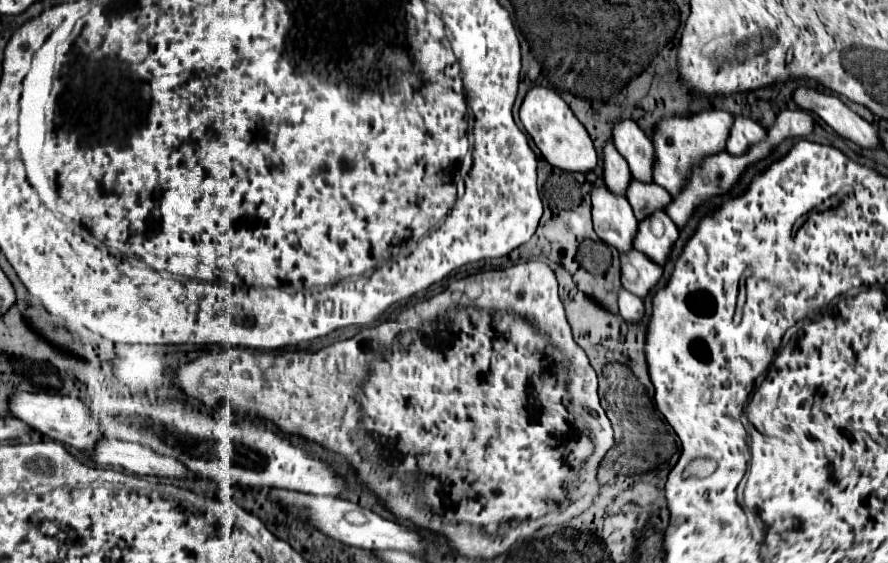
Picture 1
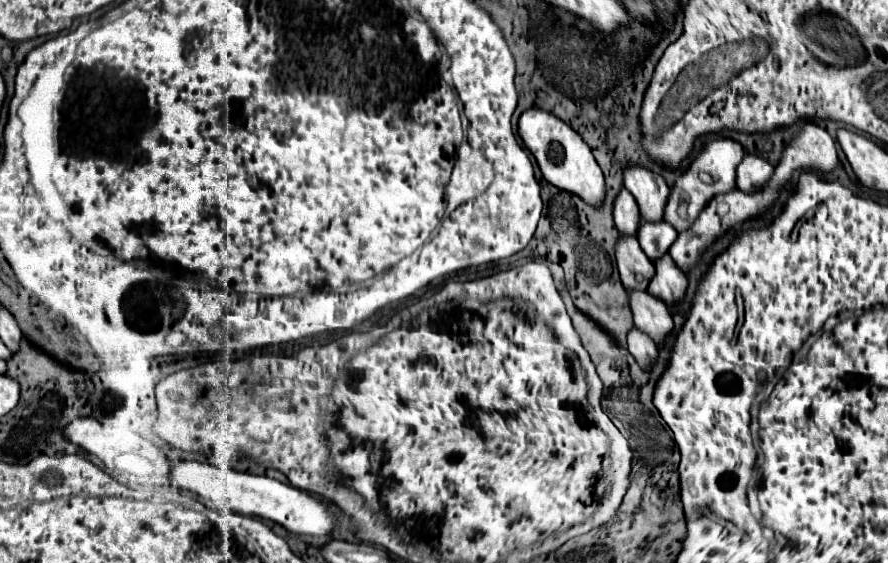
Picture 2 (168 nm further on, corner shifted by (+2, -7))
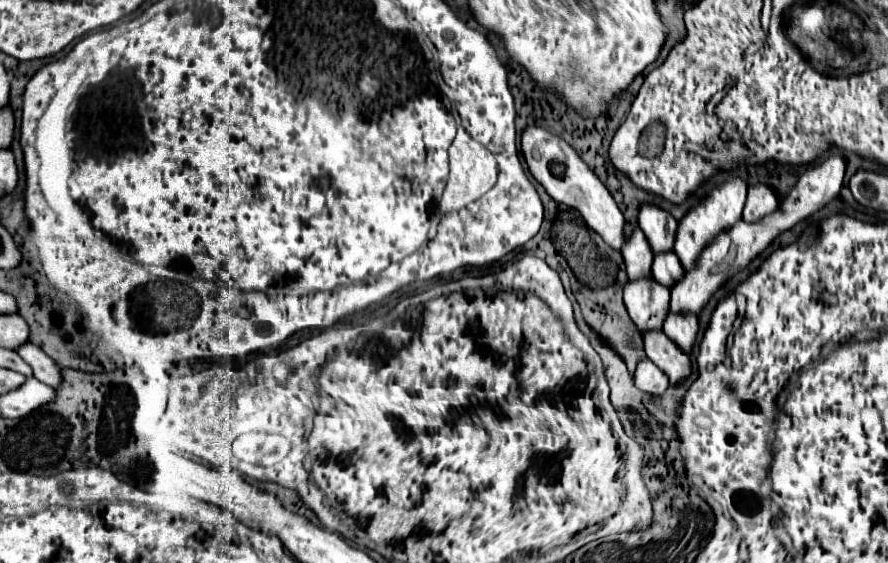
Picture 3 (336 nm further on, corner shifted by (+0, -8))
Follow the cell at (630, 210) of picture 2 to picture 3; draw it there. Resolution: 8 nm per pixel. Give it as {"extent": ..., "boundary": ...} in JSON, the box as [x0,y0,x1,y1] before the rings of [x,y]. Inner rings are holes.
{"extent":[623,229,653,281],"boundary":[[[635,229],[635,233],[625,241],[623,259],[625,259],[627,275],[631,281],[651,275],[649,269],[653,263],[653,253],[651,253],[649,243],[645,241],[645,235],[641,233],[641,229]]]}

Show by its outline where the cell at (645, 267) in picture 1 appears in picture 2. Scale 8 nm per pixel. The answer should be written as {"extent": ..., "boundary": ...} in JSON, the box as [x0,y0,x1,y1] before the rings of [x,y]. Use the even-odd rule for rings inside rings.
{"extent":[627,290,673,344],"boundary":[[[627,290],[629,306],[637,328],[643,328],[659,344],[673,328],[667,304],[647,290]]]}

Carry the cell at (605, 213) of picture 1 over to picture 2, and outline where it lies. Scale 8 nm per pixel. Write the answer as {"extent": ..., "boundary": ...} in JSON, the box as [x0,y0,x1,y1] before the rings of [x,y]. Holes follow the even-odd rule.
{"extent":[615,234,651,288],"boundary":[[[619,234],[615,242],[615,256],[625,288],[647,288],[647,280],[651,278],[651,260],[641,250],[637,238]]]}

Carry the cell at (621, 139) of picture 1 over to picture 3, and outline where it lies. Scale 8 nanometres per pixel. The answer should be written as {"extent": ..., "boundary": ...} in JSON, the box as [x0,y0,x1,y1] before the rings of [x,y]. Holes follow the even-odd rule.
{"extent":[639,205,677,255],"boundary":[[[643,205],[639,211],[639,227],[645,233],[649,247],[655,255],[673,251],[677,221],[667,211],[653,205]]]}

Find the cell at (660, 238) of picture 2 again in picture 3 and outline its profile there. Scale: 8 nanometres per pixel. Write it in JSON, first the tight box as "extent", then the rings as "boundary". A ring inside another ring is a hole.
{"extent":[653,253,683,287],"boundary":[[[659,253],[655,255],[653,259],[653,279],[659,283],[659,285],[665,285],[665,287],[673,287],[681,281],[683,277],[683,269],[681,269],[681,263],[677,261],[677,255],[675,253]]]}

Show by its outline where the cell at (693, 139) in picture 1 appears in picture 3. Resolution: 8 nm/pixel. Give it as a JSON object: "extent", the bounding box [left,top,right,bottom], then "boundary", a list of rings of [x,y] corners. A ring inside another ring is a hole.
{"extent":[675,177,747,271],"boundary":[[[733,177],[729,181],[725,181],[723,185],[715,187],[711,191],[709,197],[705,197],[691,213],[687,213],[677,229],[677,241],[675,241],[675,253],[683,265],[685,271],[691,271],[695,267],[695,261],[699,257],[699,253],[713,241],[713,237],[717,237],[719,233],[731,229],[739,219],[741,219],[741,211],[745,205],[745,197],[747,197],[747,185],[743,179]]]}

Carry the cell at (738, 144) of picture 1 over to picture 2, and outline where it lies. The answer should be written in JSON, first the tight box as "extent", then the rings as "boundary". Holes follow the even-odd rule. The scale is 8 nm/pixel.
{"extent":[737,152,773,192],"boundary":[[[745,152],[743,160],[737,166],[737,186],[743,188],[743,192],[755,192],[755,188],[761,188],[767,182],[767,176],[771,176],[773,166],[769,160],[765,160],[759,154]]]}

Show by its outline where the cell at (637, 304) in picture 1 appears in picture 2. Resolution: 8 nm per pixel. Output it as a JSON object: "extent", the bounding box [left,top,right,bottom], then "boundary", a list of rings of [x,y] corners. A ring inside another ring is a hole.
{"extent":[627,326,657,368],"boundary":[[[633,326],[627,334],[627,350],[631,350],[635,360],[639,360],[643,364],[643,368],[651,368],[653,360],[657,358],[655,342],[637,326]]]}

